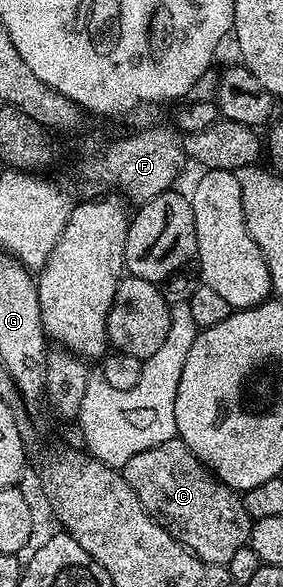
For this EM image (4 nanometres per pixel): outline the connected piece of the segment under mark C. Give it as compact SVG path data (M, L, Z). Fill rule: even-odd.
M182 439L163 441L163 445L135 453L123 474L145 512L203 561L228 565L231 556L248 544L255 521L247 513L241 495L198 461Z

